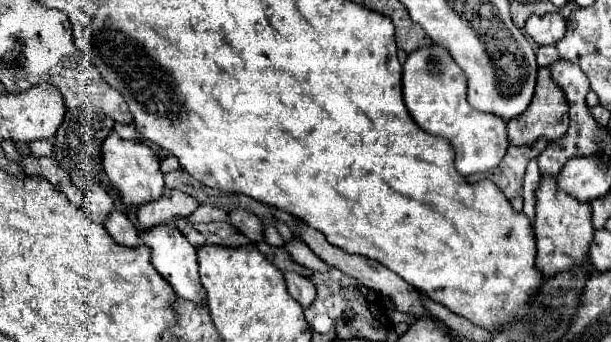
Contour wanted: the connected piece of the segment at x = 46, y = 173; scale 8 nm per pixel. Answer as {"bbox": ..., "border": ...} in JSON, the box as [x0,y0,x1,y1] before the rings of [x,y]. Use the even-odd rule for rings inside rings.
{"bbox":[21,157,83,209],"border":[[[23,157],[21,167],[25,169],[27,175],[31,173],[31,177],[47,179],[57,191],[65,193],[67,199],[75,207],[83,209],[83,193],[71,183],[71,179],[67,177],[67,173],[59,167],[59,163],[53,157],[39,157],[39,159],[35,159],[35,157]]]}

